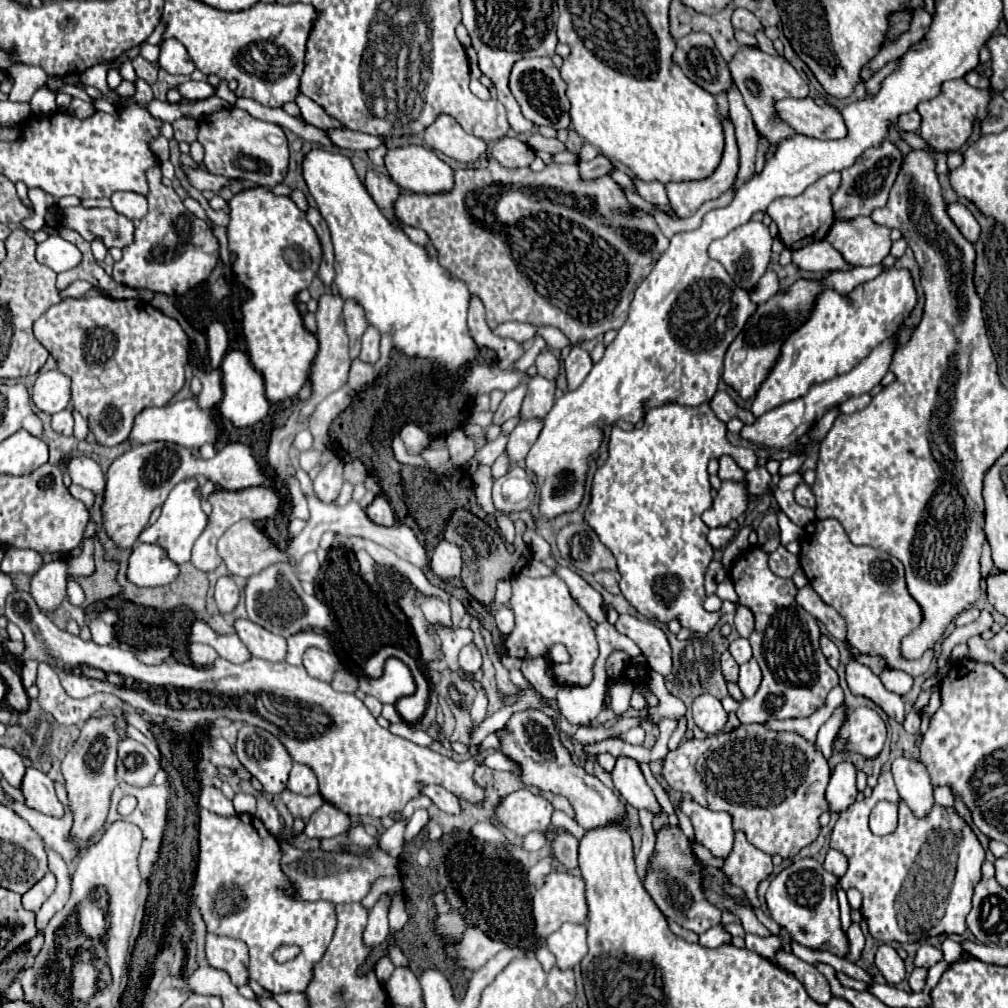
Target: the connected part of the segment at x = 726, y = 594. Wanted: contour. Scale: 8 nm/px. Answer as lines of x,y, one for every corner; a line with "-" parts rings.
726,578
724,582
720,582
720,584
718,584
716,596
718,596
720,600
730,600
730,602
738,600
738,594
736,594
736,590
734,590
734,586
732,586
732,580
730,580
730,578

